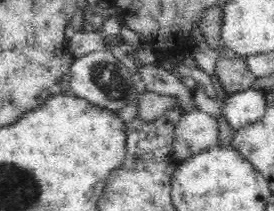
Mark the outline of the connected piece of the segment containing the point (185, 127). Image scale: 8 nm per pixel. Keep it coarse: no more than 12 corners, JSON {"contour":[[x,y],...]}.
{"contour":[[182,111],[174,131],[179,161],[219,143],[217,117]]}

